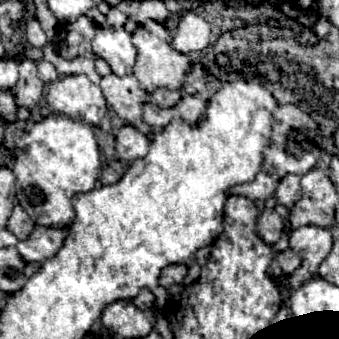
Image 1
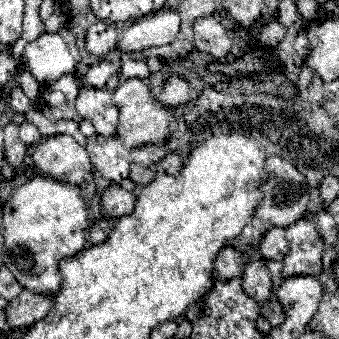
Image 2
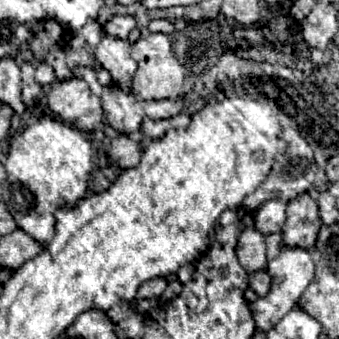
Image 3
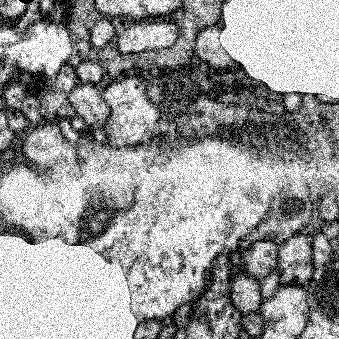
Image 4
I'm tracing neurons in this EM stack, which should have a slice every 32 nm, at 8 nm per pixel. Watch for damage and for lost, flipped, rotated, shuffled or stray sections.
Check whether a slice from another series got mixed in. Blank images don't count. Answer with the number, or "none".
none

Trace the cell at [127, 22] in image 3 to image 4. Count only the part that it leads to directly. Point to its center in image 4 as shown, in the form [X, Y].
[89, 73]

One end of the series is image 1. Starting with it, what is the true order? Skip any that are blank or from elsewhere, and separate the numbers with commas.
1, 2, 3, 4

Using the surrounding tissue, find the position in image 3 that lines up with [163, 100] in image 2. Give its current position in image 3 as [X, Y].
[183, 59]

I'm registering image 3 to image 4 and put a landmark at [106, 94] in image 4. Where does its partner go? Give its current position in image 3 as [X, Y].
[133, 49]

